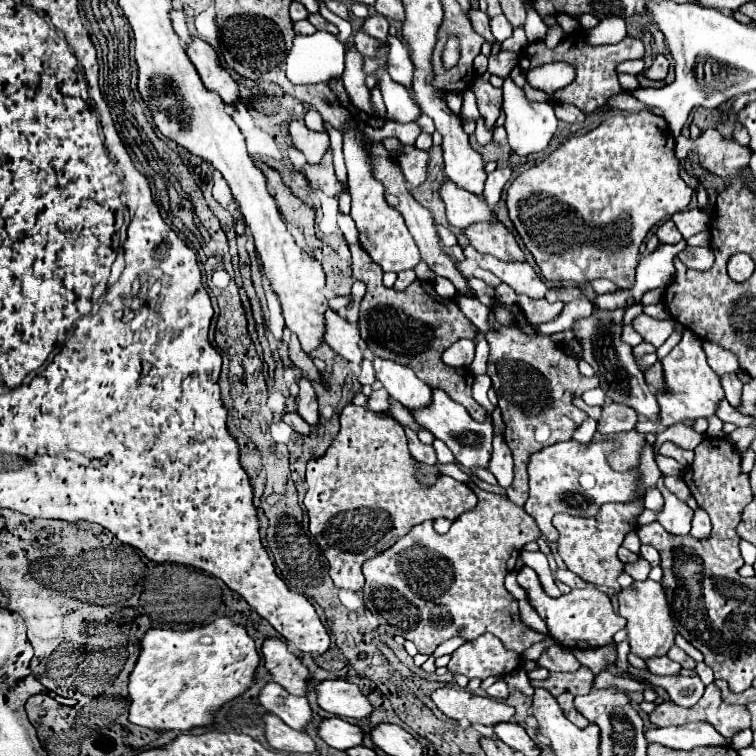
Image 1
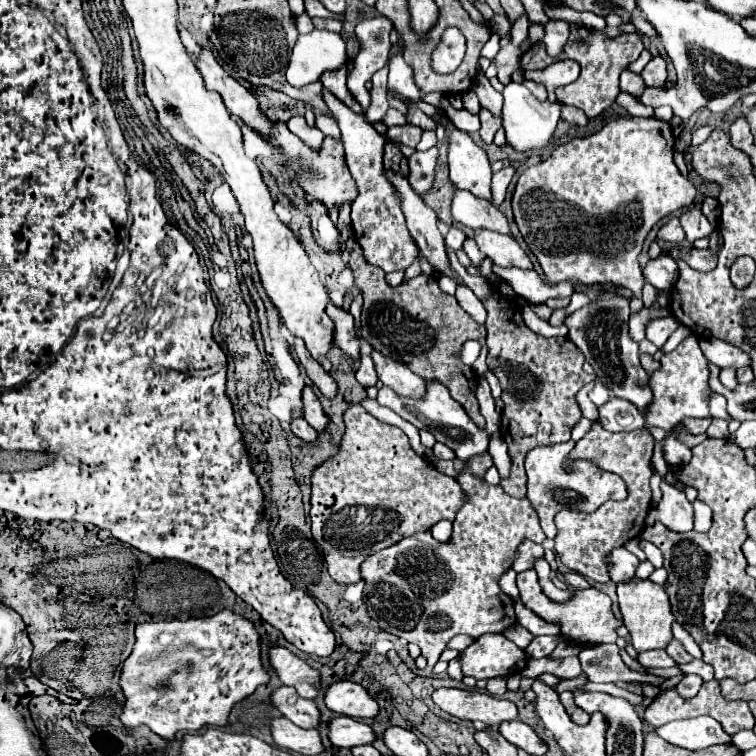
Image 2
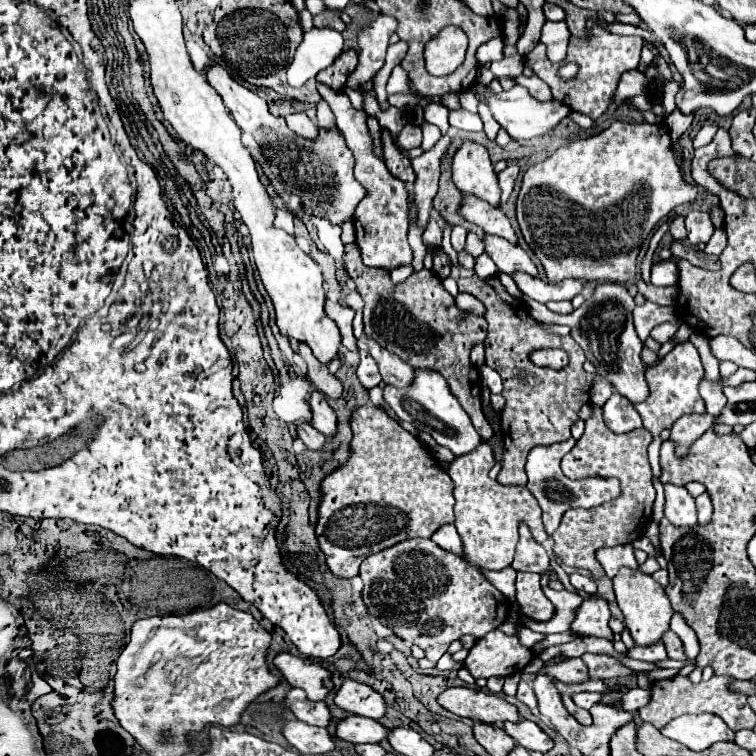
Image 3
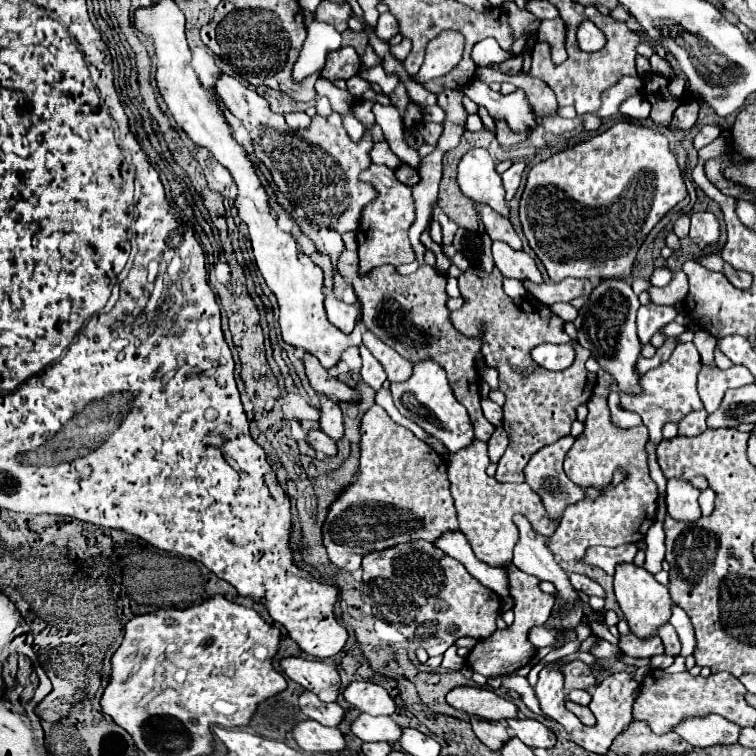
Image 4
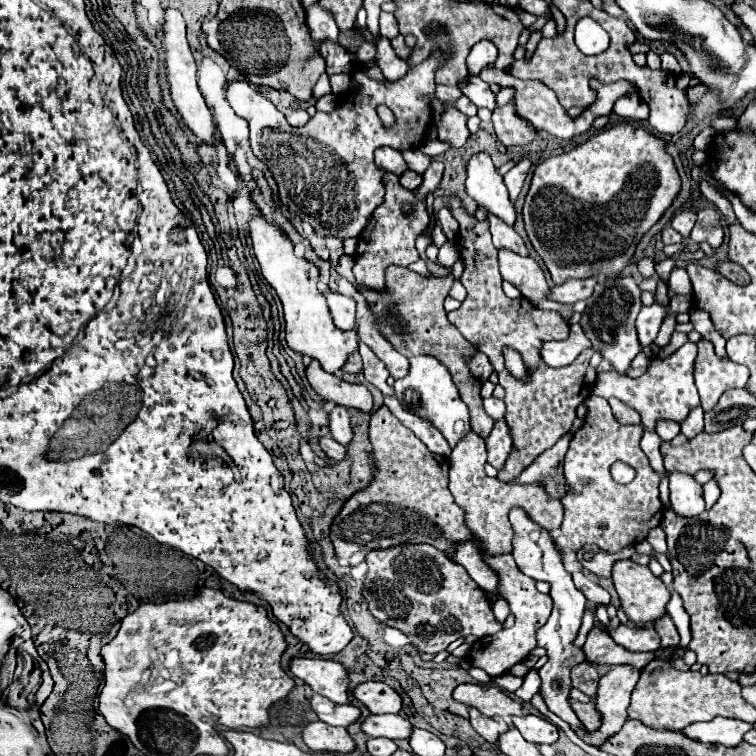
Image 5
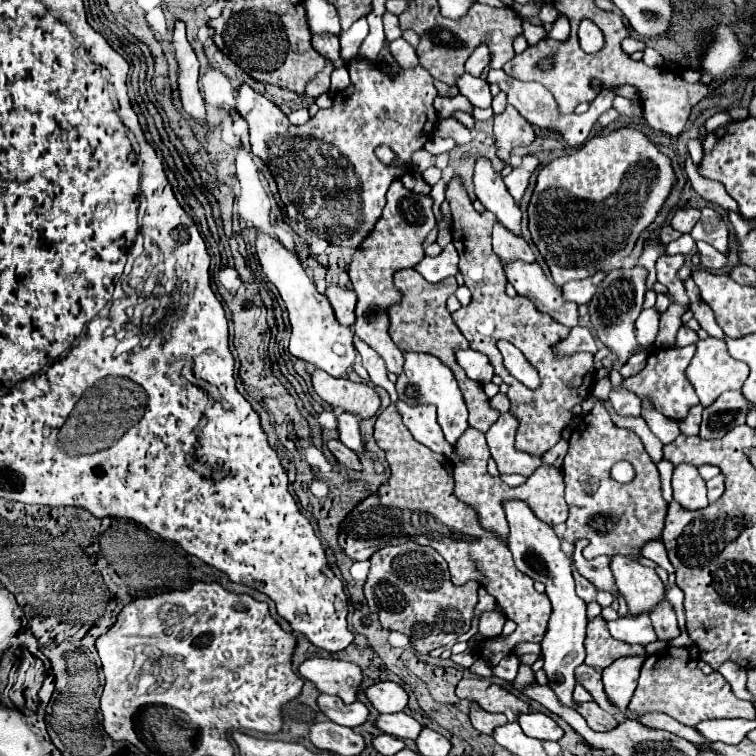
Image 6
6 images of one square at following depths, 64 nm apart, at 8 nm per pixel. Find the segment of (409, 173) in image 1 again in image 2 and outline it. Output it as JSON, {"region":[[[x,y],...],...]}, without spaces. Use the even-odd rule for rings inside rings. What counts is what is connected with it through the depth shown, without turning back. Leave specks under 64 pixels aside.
{"region":[[[430,148],[426,152],[414,152],[408,158],[408,166],[410,166],[408,182],[418,196],[424,196],[426,192],[430,192],[434,184],[436,160],[438,160],[438,148]]]}

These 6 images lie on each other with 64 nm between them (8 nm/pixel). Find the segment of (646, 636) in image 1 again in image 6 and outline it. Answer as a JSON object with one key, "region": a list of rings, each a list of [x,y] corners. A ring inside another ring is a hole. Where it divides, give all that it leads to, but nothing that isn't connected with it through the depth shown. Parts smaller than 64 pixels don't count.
{"region":[[[614,554],[610,558],[610,568],[616,578],[620,592],[628,602],[630,614],[646,612],[648,608],[656,606],[660,598],[664,598],[664,584],[660,582],[656,570],[642,566],[640,562]]]}

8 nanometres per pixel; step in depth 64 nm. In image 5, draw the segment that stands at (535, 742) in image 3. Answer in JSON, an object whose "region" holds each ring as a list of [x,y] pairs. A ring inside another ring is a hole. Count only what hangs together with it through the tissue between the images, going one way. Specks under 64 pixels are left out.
{"region":[[[536,714],[516,716],[516,718],[512,718],[512,722],[520,730],[520,734],[524,734],[524,738],[528,742],[554,744],[558,740],[558,728],[552,722],[544,720],[542,716],[536,716]]]}

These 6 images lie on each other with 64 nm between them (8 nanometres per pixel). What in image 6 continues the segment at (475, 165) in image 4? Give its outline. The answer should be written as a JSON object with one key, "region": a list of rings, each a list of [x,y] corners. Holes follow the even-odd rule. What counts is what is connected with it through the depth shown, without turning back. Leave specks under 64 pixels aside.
{"region":[[[480,158],[474,168],[474,192],[482,206],[496,214],[498,222],[510,230],[514,236],[520,236],[520,222],[522,212],[520,206],[514,202],[514,198],[508,194],[504,180],[498,172],[492,170],[490,162],[486,158]]]}

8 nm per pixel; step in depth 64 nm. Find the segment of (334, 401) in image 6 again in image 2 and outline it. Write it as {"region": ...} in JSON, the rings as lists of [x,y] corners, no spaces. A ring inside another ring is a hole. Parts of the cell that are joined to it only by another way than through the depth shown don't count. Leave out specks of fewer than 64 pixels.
{"region":[[[296,338],[296,342],[294,342],[294,350],[296,350],[298,360],[300,360],[302,366],[306,368],[306,374],[308,374],[310,380],[316,384],[316,388],[318,388],[326,398],[334,398],[334,396],[338,394],[338,384],[336,384],[336,380],[310,356],[306,344],[304,344],[300,338]]]}

